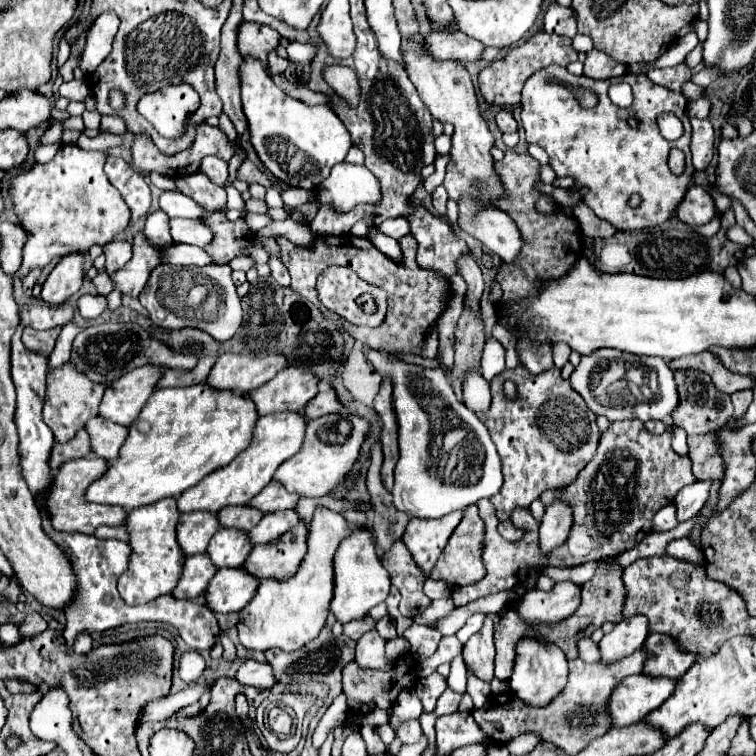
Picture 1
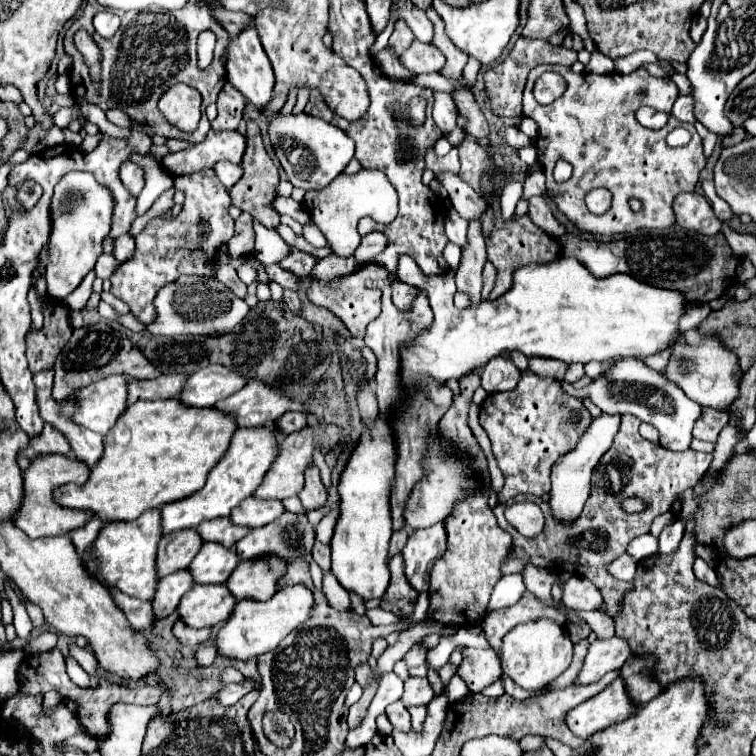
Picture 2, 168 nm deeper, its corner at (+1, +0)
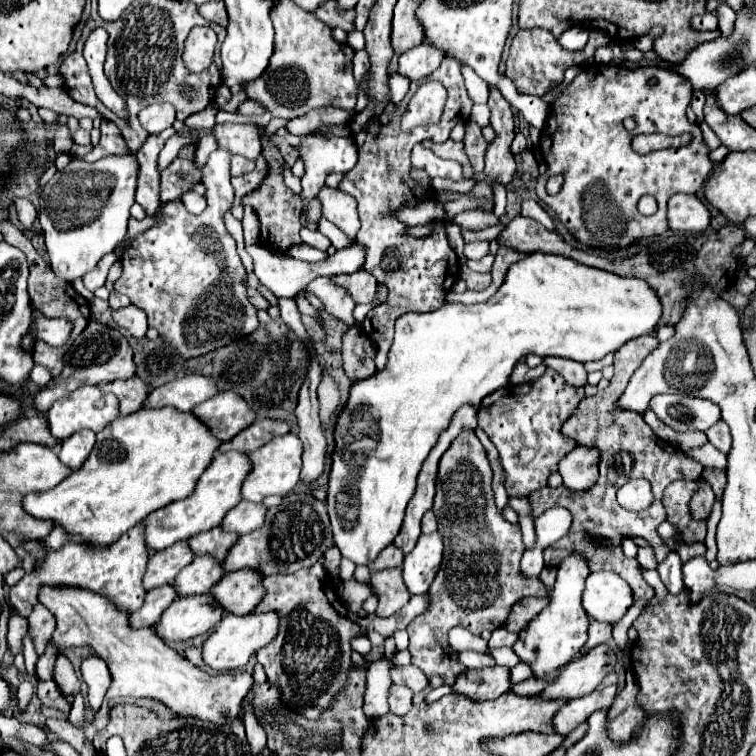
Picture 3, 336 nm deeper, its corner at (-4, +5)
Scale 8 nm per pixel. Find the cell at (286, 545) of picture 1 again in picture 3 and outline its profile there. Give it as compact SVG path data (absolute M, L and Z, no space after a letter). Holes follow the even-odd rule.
M251 569L227 573L217 585L211 587L211 595L227 613L247 615L263 599L261 573L251 573Z

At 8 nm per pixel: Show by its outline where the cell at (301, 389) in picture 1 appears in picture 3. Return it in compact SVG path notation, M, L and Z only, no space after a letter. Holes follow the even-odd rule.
M231 391L217 393L215 397L191 409L191 413L203 425L207 425L219 441L233 439L255 419L255 411L247 405L247 401L243 401L243 397L237 397L237 393Z

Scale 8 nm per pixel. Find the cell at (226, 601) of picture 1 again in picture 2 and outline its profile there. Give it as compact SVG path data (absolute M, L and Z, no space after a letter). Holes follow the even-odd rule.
M224 584L216 586L194 586L180 602L180 618L194 628L214 626L232 616L238 600L230 594Z

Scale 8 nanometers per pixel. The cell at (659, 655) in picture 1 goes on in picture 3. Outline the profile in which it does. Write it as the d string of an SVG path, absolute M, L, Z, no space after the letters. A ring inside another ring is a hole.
M627 671L627 685L619 691L607 713L607 735L617 745L627 743L627 737L631 737L639 727L639 721L643 721L643 713L639 713L639 705L635 705L637 691L639 687L635 685L635 677Z

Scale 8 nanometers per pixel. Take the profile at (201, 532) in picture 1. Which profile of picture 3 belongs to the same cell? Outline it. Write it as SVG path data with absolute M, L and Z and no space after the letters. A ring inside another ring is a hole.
M183 541L183 545L171 545L171 549L163 549L163 553L153 553L147 561L143 587L149 591L161 585L169 585L175 575L191 561L193 557L187 549L187 541Z

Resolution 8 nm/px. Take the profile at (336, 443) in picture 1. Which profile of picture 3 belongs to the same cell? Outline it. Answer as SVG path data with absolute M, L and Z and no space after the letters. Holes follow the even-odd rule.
M287 433L283 437L273 437L267 445L247 453L247 457L251 461L251 471L243 481L241 497L245 501L261 503L263 497L267 497L267 495L283 497L289 491L293 491L293 487L299 481L299 471L301 471L301 451L303 451L303 445L299 441L299 437L295 433Z

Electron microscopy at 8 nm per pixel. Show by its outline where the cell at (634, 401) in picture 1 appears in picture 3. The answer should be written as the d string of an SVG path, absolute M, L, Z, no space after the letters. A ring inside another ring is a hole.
M659 395L651 401L651 411L675 431L707 431L719 421L719 407L697 397Z

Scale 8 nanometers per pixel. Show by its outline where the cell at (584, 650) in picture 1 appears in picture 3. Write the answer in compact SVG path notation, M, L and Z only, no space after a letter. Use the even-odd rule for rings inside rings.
M531 677L531 679L527 679L527 681L521 681L521 683L511 685L511 691L513 691L515 695L521 695L521 697L531 697L531 695L539 695L539 689L543 689L543 687L549 685L549 683L551 683L549 677L543 677L541 681L535 679L535 677Z

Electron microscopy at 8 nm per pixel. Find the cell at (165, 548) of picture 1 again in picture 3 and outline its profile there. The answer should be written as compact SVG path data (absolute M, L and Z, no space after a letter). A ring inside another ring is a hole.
M139 527L127 531L115 545L109 545L107 549L87 549L87 545L79 545L79 541L69 541L61 549L47 553L33 571L25 573L23 579L9 589L9 605L11 611L29 617L33 607L39 603L37 593L39 587L79 587L89 589L93 593L99 593L109 599L119 611L133 613L143 605L145 589L141 585L143 571L147 565L147 549L143 549L143 533L139 533Z

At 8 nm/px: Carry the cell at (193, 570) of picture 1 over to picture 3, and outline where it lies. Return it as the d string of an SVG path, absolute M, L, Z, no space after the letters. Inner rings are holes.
M163 585L163 587L147 591L143 607L129 615L131 627L139 629L139 627L155 625L155 621L159 621L161 613L167 609L167 605L171 605L173 599L175 599L175 589L171 589L171 585L167 585L167 587Z

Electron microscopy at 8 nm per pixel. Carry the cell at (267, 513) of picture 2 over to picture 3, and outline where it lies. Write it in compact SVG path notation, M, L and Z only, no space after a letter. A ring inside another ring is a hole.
M241 501L235 505L221 521L223 531L231 531L237 535L245 535L253 529L259 529L265 519L265 507L261 503L251 503L251 501Z

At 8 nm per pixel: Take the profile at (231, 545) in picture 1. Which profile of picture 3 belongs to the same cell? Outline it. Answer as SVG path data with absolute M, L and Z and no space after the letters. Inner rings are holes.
M195 557L175 577L173 589L177 597L205 595L221 577L223 577L223 569L219 569L219 561L211 561L211 557Z

